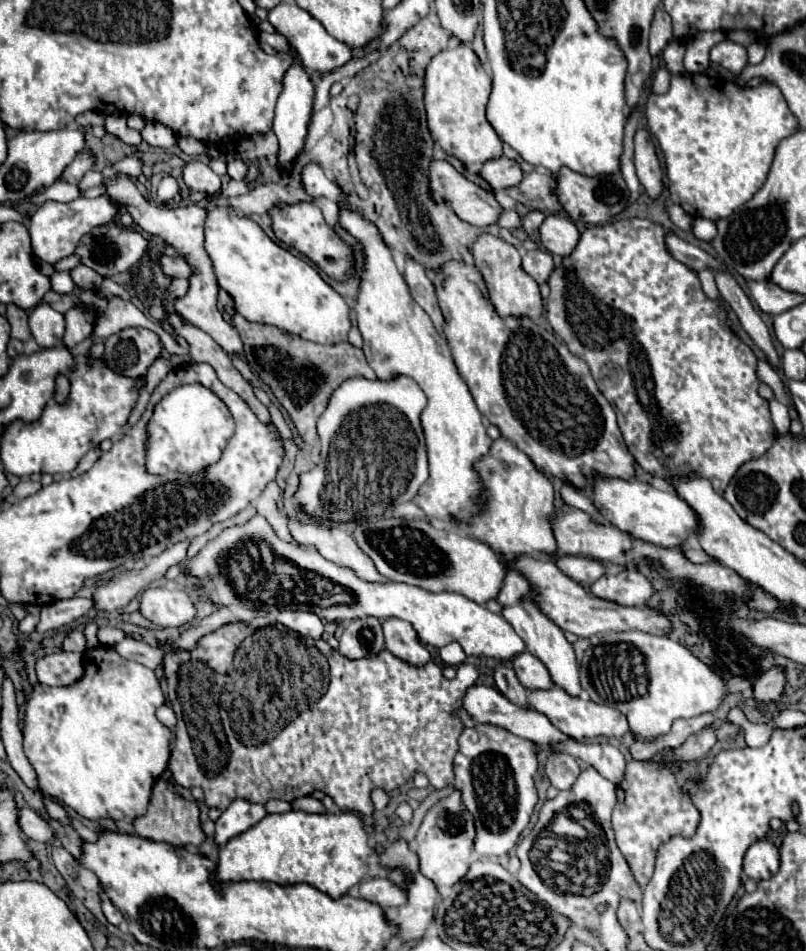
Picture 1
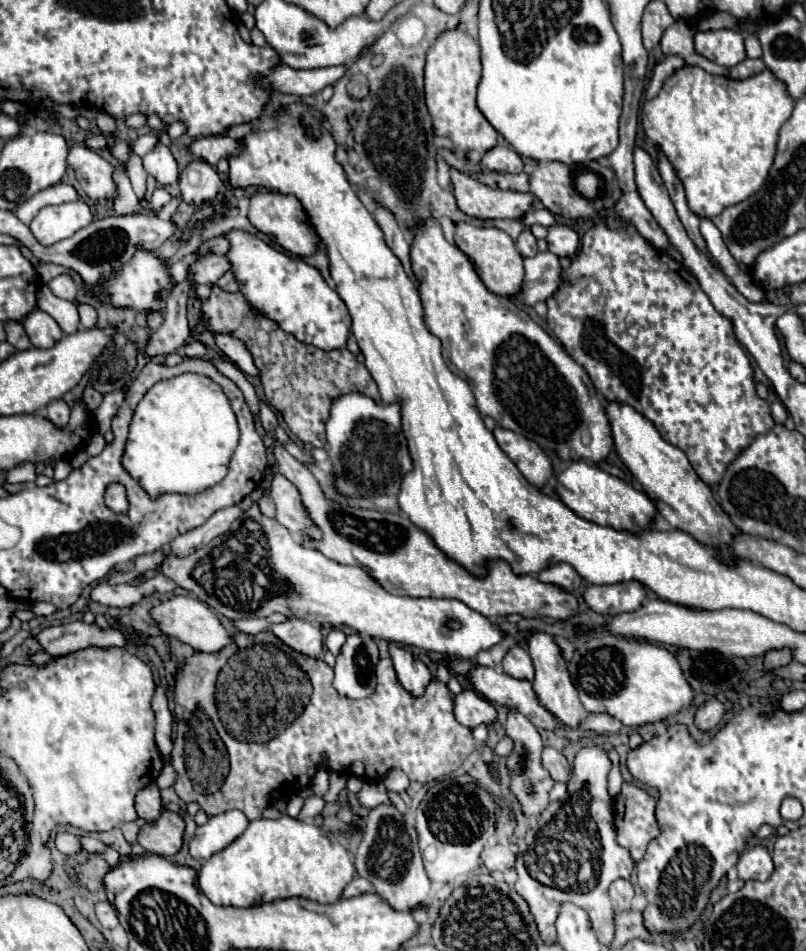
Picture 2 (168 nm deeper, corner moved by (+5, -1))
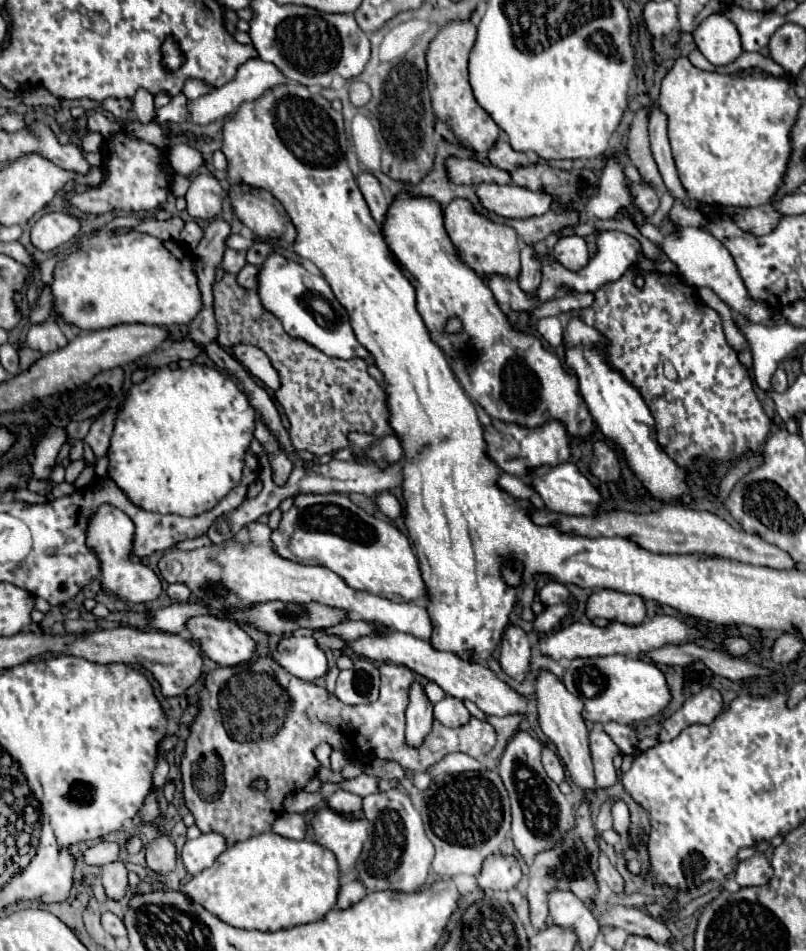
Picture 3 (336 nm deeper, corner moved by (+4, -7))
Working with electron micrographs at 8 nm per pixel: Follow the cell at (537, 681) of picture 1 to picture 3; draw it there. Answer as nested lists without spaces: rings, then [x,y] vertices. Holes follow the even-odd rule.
[[[509,624],[503,632],[503,642],[499,650],[499,662],[503,672],[521,682],[529,672],[529,658],[531,658],[531,640],[527,632],[523,632],[519,626]]]

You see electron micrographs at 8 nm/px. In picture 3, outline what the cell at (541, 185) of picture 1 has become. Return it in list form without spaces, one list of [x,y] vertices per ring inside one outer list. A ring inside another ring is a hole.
[[[449,156],[445,160],[447,178],[453,184],[481,184],[481,182],[499,182],[499,184],[511,184],[511,176],[505,170],[499,170],[497,166],[485,166],[477,160],[469,158],[455,158]]]

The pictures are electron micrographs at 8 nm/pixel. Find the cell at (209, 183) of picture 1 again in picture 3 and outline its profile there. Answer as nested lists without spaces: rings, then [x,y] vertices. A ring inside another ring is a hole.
[[[199,174],[187,194],[187,212],[193,218],[213,220],[219,216],[222,210],[223,188],[215,176],[211,174]]]

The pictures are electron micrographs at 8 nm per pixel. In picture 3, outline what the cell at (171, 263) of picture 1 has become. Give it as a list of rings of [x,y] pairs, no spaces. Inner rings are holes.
[[[227,248],[225,254],[223,254],[223,262],[221,262],[223,270],[237,274],[237,272],[247,264],[245,254],[247,254],[247,250],[233,250],[233,248]]]

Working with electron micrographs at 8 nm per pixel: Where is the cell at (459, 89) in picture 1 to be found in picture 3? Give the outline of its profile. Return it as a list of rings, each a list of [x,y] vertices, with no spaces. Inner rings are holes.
[[[451,20],[431,40],[427,50],[427,86],[431,92],[433,112],[439,120],[445,120],[457,138],[465,140],[475,152],[487,152],[499,136],[499,126],[493,118],[477,104],[471,84],[467,58],[475,44],[475,26],[469,20]]]

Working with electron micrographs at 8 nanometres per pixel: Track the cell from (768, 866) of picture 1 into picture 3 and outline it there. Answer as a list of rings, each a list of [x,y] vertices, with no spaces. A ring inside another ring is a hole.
[[[753,854],[751,858],[737,864],[735,880],[739,886],[763,886],[771,880],[771,864],[764,854]]]

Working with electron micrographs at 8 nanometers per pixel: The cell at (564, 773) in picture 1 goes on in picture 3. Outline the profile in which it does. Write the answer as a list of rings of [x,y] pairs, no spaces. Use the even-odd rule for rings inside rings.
[[[543,748],[543,766],[545,766],[547,776],[549,776],[555,784],[559,784],[559,782],[565,778],[565,768],[563,768],[559,756],[557,756],[555,752],[551,752],[549,748]]]

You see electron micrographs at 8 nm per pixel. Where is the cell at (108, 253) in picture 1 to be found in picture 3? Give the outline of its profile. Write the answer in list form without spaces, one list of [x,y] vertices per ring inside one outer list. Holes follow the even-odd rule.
[[[187,222],[181,232],[181,240],[191,248],[195,248],[201,242],[201,238],[203,238],[203,228],[197,222]]]

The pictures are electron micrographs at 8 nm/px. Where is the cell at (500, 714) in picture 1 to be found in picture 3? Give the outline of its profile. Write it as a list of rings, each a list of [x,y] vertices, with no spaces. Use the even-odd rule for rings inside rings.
[[[445,696],[441,702],[437,702],[433,706],[433,718],[439,720],[447,728],[457,728],[457,726],[467,724],[469,718],[471,718],[471,714],[463,706],[461,700],[457,700],[453,696]]]

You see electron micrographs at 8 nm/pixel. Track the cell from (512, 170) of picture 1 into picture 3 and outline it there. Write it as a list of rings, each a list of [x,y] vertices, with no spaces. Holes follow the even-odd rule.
[[[507,140],[495,142],[495,146],[489,150],[489,162],[501,170],[507,170],[507,172],[511,172],[519,166],[529,166],[527,154],[513,150]]]

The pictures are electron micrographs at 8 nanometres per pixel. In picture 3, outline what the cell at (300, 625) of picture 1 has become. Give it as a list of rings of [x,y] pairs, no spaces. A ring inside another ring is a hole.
[[[311,636],[283,638],[277,648],[277,662],[295,678],[313,682],[327,674],[325,652],[315,644]]]

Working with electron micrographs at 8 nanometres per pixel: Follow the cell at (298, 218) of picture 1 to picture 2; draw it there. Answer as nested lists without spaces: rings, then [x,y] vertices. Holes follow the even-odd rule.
[[[256,192],[250,198],[248,218],[260,232],[268,234],[286,252],[292,252],[296,256],[312,256],[318,248],[318,234],[312,228],[302,204],[294,196],[286,196],[280,192]]]

